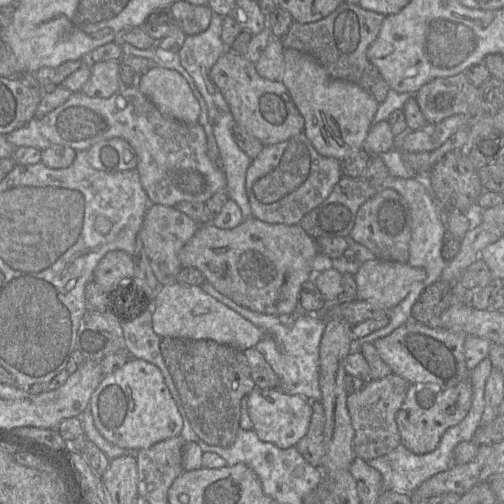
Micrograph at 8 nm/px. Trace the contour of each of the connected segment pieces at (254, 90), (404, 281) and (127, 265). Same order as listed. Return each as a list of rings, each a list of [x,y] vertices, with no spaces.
[[[228,48],[212,66],[210,76],[227,101],[235,123],[260,140],[264,146],[277,144],[304,133],[305,120],[285,84],[260,76],[255,64],[242,54]]]
[[[377,258],[369,260],[355,274],[357,299],[389,311],[425,278],[423,268]]]
[[[121,250],[108,252],[99,262],[93,281],[105,292],[112,293],[132,284],[134,262],[131,255]]]

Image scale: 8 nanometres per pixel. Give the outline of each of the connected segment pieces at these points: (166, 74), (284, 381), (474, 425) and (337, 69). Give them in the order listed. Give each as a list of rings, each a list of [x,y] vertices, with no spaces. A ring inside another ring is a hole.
[[[152,66],[141,75],[138,89],[166,117],[184,123],[198,122],[199,102],[176,70]]]
[[[207,281],[200,287],[207,294],[240,314],[256,327],[267,330],[271,334],[271,337],[265,337],[265,339],[259,341],[254,348],[264,356],[267,363],[278,375],[280,383],[277,389],[287,394],[303,396],[311,402],[321,400],[319,359],[320,342],[326,324],[325,319],[317,317],[314,314],[296,315],[294,325],[288,327],[280,322],[278,316],[261,314],[236,304],[231,299],[218,292]]]
[[[485,358],[470,371],[469,380],[472,385],[473,397],[468,414],[460,423],[445,431],[435,450],[430,453],[417,455],[410,452],[402,444],[399,444],[388,454],[367,461],[370,467],[380,472],[383,480],[383,491],[396,491],[411,494],[424,481],[440,472],[448,470],[452,465],[454,465],[453,453],[455,447],[460,442],[472,441],[474,433],[480,427],[480,421],[485,404],[485,385],[491,370],[491,361],[489,358]]]
[[[342,2],[321,20],[305,24],[293,21],[281,41],[285,49],[296,49],[313,56],[332,78],[353,82],[382,103],[390,87],[378,68],[368,59],[367,49],[377,38],[385,17],[359,4]]]

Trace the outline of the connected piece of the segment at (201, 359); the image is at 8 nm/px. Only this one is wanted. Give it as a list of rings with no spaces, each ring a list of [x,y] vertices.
[[[161,338],[160,351],[194,433],[206,444],[228,448],[240,428],[240,402],[255,387],[243,351],[213,340]]]

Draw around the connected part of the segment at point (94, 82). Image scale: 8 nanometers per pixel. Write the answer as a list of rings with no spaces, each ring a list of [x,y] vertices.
[[[117,60],[93,63],[91,75],[80,91],[89,97],[109,98],[123,87],[119,67]]]

